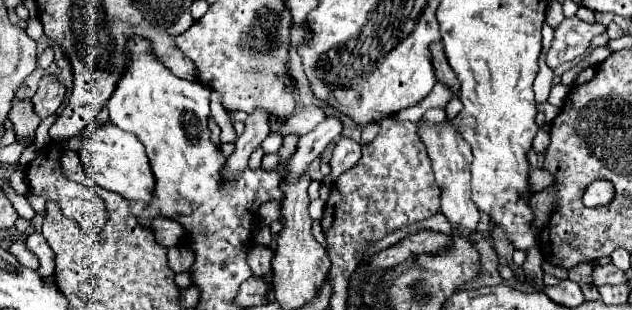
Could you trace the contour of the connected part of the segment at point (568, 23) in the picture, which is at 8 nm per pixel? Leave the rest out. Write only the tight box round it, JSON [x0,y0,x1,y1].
[547,17,607,69]

